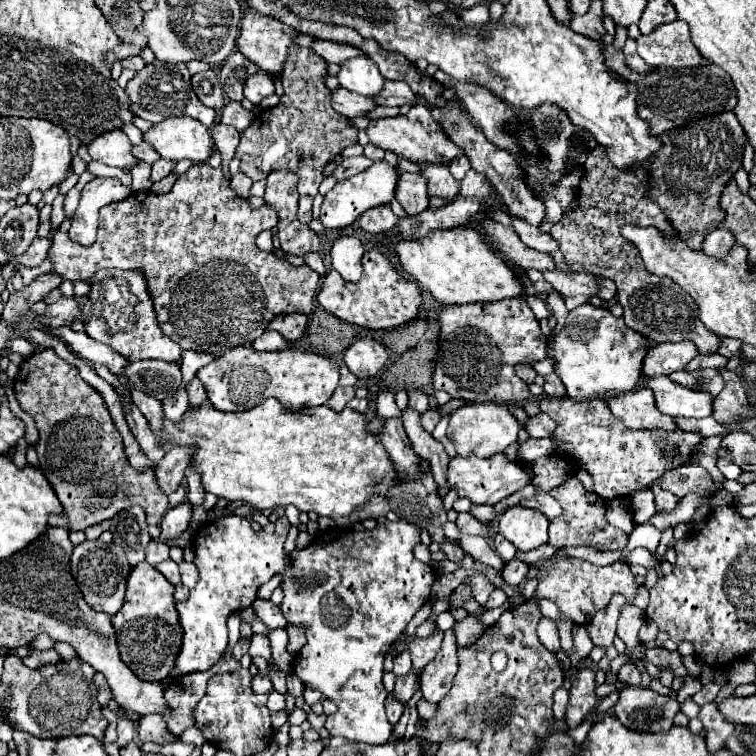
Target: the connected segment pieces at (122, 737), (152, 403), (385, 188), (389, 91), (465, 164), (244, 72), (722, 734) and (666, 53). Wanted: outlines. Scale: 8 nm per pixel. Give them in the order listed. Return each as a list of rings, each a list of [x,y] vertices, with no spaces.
[[[114,700],[108,702],[108,708],[118,714],[118,740],[116,740],[116,742],[118,742],[120,746],[124,746],[124,744],[128,744],[130,740],[136,738],[136,722],[130,720],[130,718],[126,718],[124,710],[122,710]]]
[[[126,384],[126,388],[131,392],[132,402],[148,420],[151,430],[155,433],[159,432],[162,428],[164,418],[161,402],[144,394],[144,392],[139,392],[139,390],[136,390],[135,388],[130,388],[128,384]]]
[[[378,160],[374,162],[368,170],[338,182],[326,196],[324,196],[324,204],[322,204],[322,214],[320,214],[320,222],[326,228],[344,228],[348,224],[352,224],[364,210],[374,208],[374,206],[382,206],[382,204],[390,204],[390,200],[394,198],[396,186],[398,186],[398,166],[392,166],[386,160]]]
[[[388,80],[386,84],[384,84],[384,90],[378,94],[378,96],[374,96],[374,100],[380,104],[380,106],[404,106],[404,104],[408,104],[408,106],[414,106],[416,102],[418,102],[418,94],[414,94],[412,90],[410,90],[410,86],[406,84],[406,82],[400,82],[400,80],[396,80],[396,82],[392,82],[392,80]]]
[[[458,156],[458,158],[454,158],[454,160],[450,162],[450,172],[452,172],[452,176],[454,176],[456,180],[462,180],[464,174],[466,174],[470,168],[472,168],[472,166],[470,166],[470,160],[464,158],[464,156]]]
[[[238,50],[234,54],[230,54],[226,58],[226,62],[222,64],[222,68],[218,70],[218,80],[224,88],[224,94],[230,100],[242,102],[244,100],[244,82],[258,72],[258,66],[254,62],[248,62],[248,58],[244,58],[244,54],[240,54]]]
[[[714,702],[704,704],[698,718],[706,728],[706,744],[712,754],[716,754],[716,750],[722,750],[724,742],[736,732],[736,724],[724,720]]]
[[[682,20],[658,26],[652,34],[640,36],[636,44],[638,54],[652,68],[694,68],[708,64],[708,60],[696,50],[696,46],[692,46],[688,24]]]

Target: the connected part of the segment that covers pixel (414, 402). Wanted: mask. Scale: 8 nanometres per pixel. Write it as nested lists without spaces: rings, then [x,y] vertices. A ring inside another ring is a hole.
[[[408,390],[408,396],[410,396],[410,408],[414,408],[418,414],[424,414],[426,410],[430,410],[430,398],[426,392]]]

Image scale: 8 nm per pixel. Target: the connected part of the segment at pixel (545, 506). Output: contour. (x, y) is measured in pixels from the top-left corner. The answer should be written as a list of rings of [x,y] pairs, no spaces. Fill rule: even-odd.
[[[540,492],[540,494],[536,494],[534,498],[524,500],[522,506],[528,506],[528,508],[534,508],[534,510],[540,510],[548,520],[558,518],[558,514],[562,514],[562,506],[560,506],[550,494],[546,494],[546,492]]]

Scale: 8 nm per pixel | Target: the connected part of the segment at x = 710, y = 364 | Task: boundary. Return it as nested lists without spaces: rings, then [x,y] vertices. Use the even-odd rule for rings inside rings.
[[[700,354],[696,360],[690,362],[686,370],[700,370],[700,368],[724,368],[728,364],[726,356],[720,354]]]

